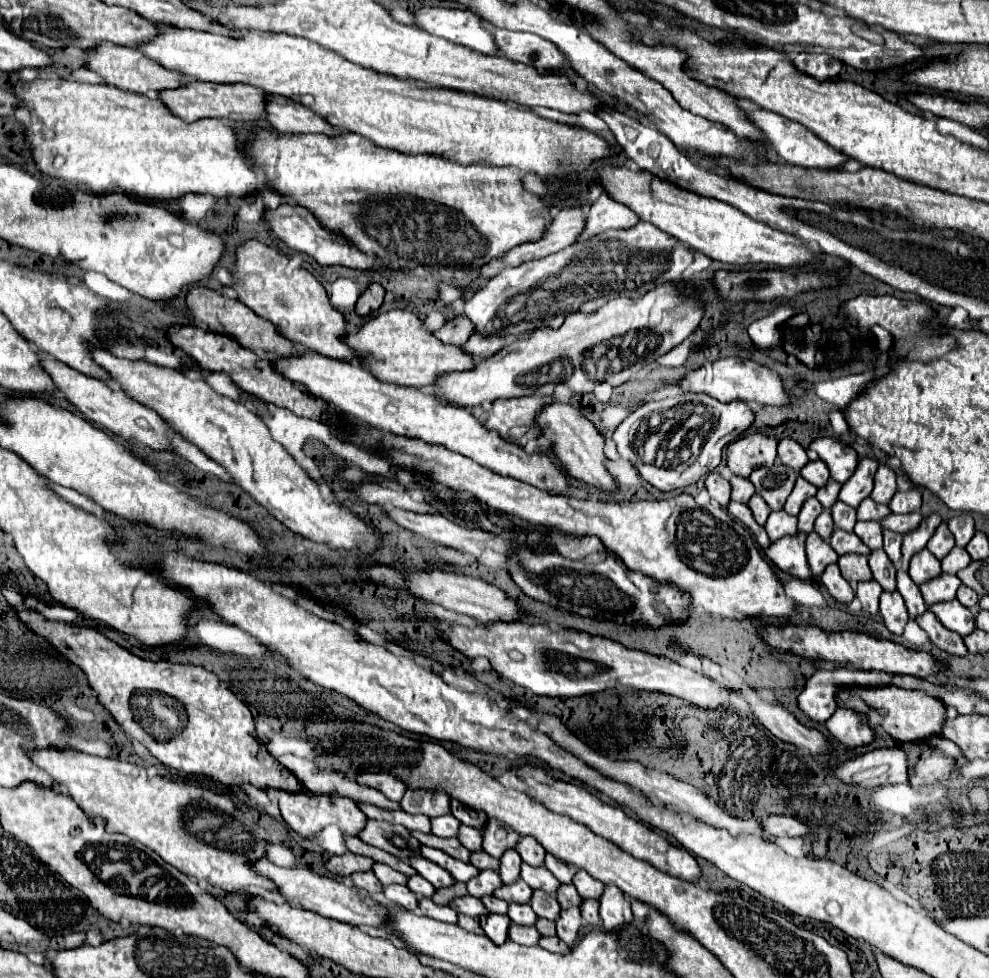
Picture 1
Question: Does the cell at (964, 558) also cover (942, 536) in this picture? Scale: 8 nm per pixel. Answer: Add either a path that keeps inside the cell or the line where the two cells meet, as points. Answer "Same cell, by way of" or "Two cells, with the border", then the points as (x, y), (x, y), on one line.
Two cells, with the border (940, 561), (956, 545)

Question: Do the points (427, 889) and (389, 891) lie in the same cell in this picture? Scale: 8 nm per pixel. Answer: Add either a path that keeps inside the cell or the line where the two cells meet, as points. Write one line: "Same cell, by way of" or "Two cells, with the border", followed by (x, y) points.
Two cells, with the border (406, 885), (406, 887), (409, 888), (409, 890), (413, 892), (413, 894), (416, 897), (419, 898)

